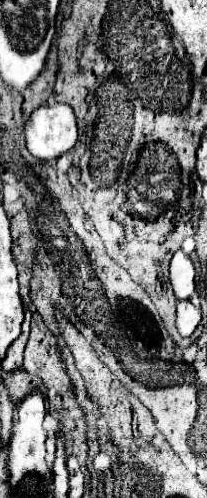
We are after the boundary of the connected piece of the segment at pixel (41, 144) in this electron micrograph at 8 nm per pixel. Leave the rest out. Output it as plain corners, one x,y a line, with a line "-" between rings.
42,104
30,114
24,132
28,152
34,158
54,160
78,140
76,114
68,104

